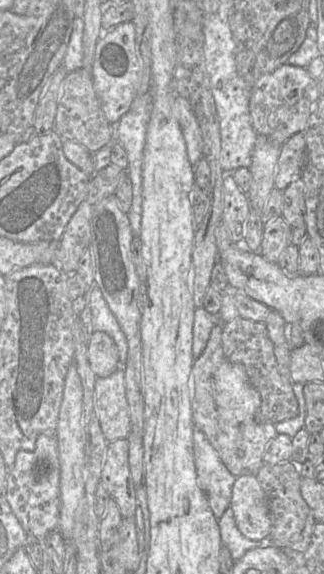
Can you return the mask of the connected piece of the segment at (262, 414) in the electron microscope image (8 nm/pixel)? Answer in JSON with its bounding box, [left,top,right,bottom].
[221,316,299,425]

